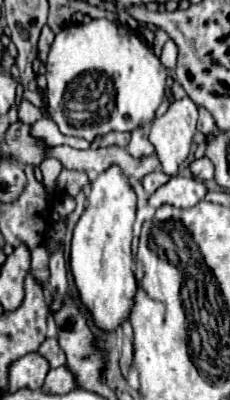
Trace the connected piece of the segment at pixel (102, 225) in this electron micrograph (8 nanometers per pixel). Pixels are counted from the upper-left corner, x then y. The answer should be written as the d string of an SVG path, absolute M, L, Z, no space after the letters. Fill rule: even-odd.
M112 164L92 182L88 206L80 216L70 248L70 270L74 274L82 302L94 316L102 330L116 330L132 308L136 294L136 280L132 272L132 226L136 218L136 194L120 170Z

